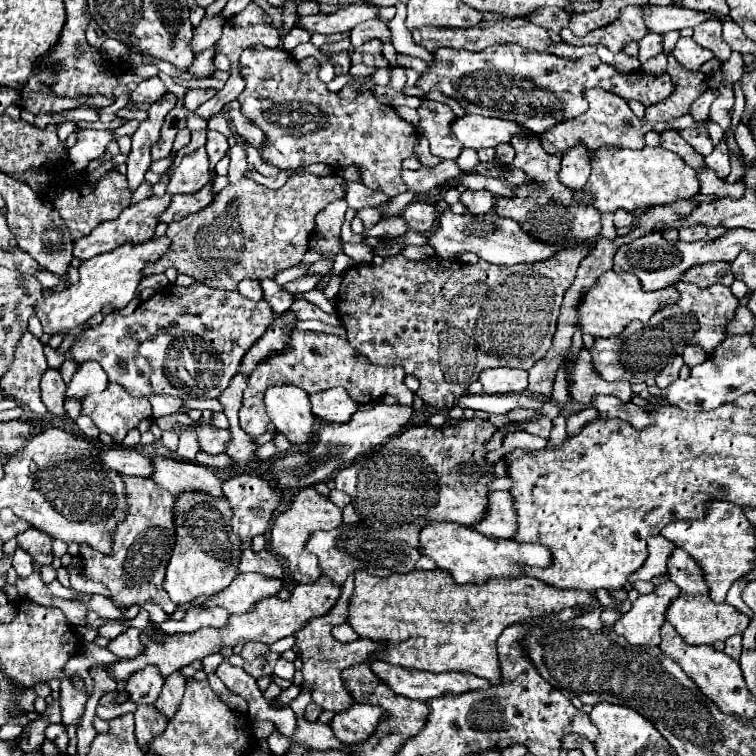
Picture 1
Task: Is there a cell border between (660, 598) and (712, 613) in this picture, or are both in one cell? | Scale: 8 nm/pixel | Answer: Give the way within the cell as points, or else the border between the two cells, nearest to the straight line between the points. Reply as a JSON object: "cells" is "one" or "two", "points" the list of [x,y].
{"cells":"two","points":[[665,621],[665,613],[670,602],[677,598],[680,593],[680,588],[670,581]]}

